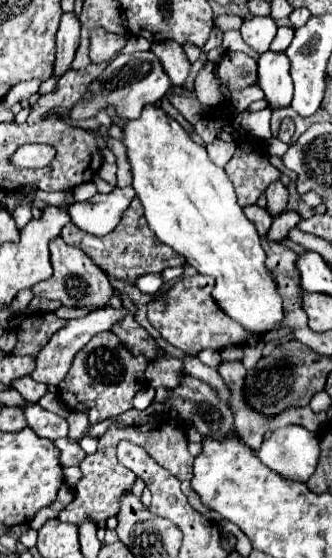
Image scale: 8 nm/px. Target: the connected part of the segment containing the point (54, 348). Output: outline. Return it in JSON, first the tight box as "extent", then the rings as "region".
{"extent":[31,306,127,386],"region":[[[107,306],[107,308],[101,308],[101,310],[89,312],[87,316],[79,318],[79,320],[69,320],[67,326],[63,326],[57,334],[53,334],[53,338],[47,342],[47,346],[45,346],[45,348],[39,352],[39,356],[35,358],[35,360],[37,360],[37,366],[35,366],[35,370],[31,372],[31,378],[33,378],[35,382],[43,382],[43,384],[47,384],[47,386],[57,386],[57,384],[63,380],[63,376],[67,374],[75,352],[79,352],[79,348],[83,348],[97,332],[111,330],[117,322],[121,322],[121,320],[125,318],[125,314],[127,314],[125,306],[121,306],[121,308],[111,308],[111,306]]]}

